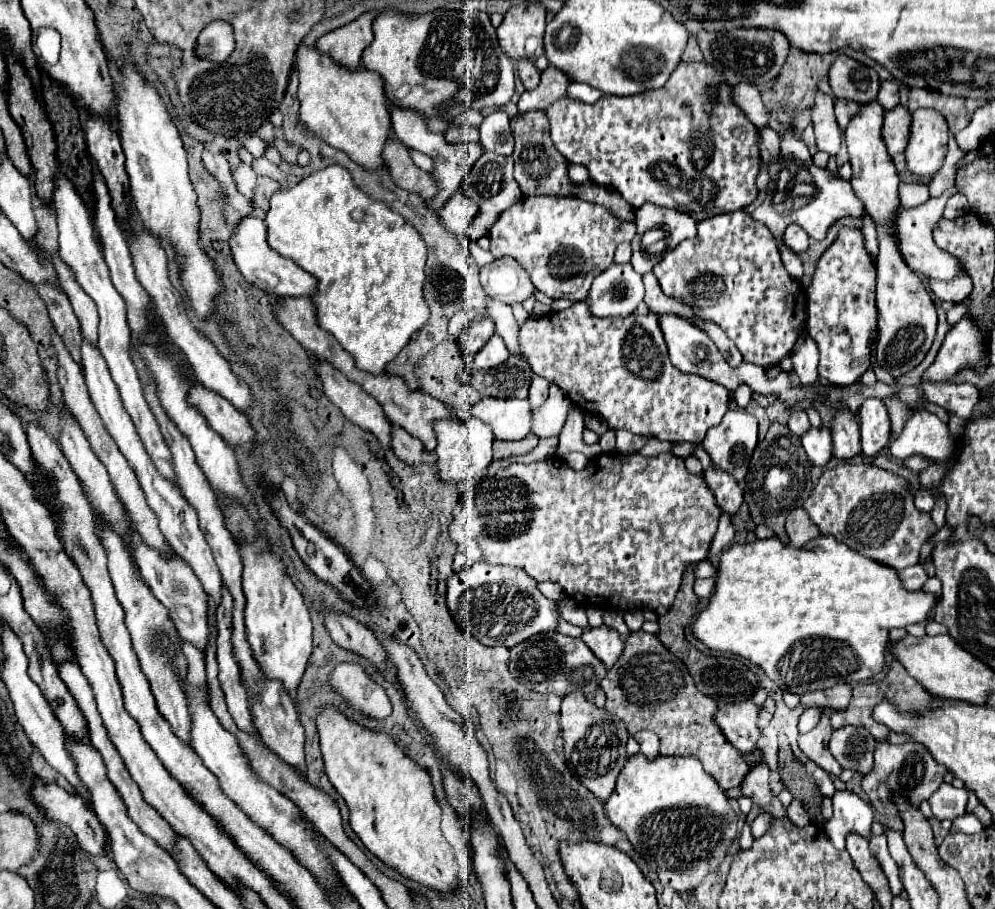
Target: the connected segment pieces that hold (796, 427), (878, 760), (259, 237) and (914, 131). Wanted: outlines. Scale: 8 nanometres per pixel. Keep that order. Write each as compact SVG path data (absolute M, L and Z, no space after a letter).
M796 409L790 413L790 419L788 419L788 429L794 433L794 435L802 435L810 429L810 421L808 421L808 415L804 409Z
M878 743L874 753L874 769L862 777L862 789L868 795L872 807L884 815L898 815L896 809L886 809L886 789L900 791L902 795L910 797L914 805L920 805L920 801L928 799L932 793L938 791L938 787L944 783L948 769L926 751L920 743L906 743L906 745L892 745L892 743Z
M244 217L240 221L240 225L236 227L236 233L230 239L230 247L232 247L232 257L240 269L240 273L244 275L244 279L248 283L252 283L254 287L258 287L264 293L282 297L282 299L296 299L296 297L314 297L316 295L316 279L302 271L300 267L294 267L294 263L290 259L284 259L282 255L278 255L266 241L266 225L262 219L256 217Z
M916 109L912 113L910 143L906 147L906 163L914 175L930 181L942 167L948 145L948 121L936 109Z

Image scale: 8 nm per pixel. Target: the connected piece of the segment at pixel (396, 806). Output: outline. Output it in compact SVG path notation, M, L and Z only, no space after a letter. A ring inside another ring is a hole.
M334 705L318 707L316 729L320 737L320 753L324 759L324 773L338 795L346 801L350 811L350 825L360 841L370 853L374 853L382 863L400 871L404 877L428 885L436 891L456 889L456 859L452 847L442 837L440 831L440 807L434 799L434 787L430 775L414 759L410 759L404 749L384 731L370 731L360 723L348 719Z

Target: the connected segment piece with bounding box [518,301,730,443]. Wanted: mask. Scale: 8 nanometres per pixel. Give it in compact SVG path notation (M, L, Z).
M586 301L552 313L548 317L528 319L520 327L520 349L532 371L550 383L556 383L586 413L600 415L610 429L626 429L636 435L652 435L662 441L700 443L706 431L718 425L728 411L730 393L720 383L700 375L678 371L668 357L666 341L656 313L626 317L596 317Z

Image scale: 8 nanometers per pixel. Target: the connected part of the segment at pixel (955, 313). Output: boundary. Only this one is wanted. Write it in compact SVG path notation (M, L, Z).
M966 297L962 303L956 303L956 305L948 311L948 323L950 323L950 325L958 323L958 321L966 315L966 311L968 311L970 303L972 303L972 299L970 299L970 297Z

